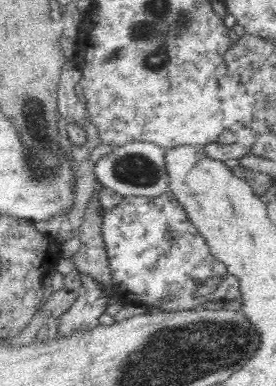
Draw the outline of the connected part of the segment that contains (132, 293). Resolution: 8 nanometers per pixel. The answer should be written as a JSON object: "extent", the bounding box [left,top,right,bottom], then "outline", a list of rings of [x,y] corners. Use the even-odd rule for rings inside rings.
{"extent":[101,193,243,310],"outline":[[[170,193],[159,196],[125,196],[119,206],[106,210],[101,226],[103,240],[108,251],[109,269],[112,275],[112,288],[117,301],[123,305],[144,304],[161,310],[193,310],[203,306],[204,302],[226,302],[242,298],[243,292],[237,276],[228,273],[227,266],[214,257],[207,239],[189,219],[185,207]],[[211,278],[223,278],[213,294],[196,297],[199,286]]]}

